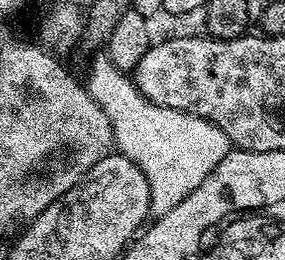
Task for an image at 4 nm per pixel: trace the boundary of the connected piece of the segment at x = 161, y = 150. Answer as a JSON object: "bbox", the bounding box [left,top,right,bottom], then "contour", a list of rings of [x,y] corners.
{"bbox":[87,52,231,218],"contour":[[[104,52],[98,54],[93,67],[89,70],[89,82],[87,81],[89,95],[99,103],[103,112],[107,112],[107,120],[111,122],[116,149],[124,158],[130,158],[143,172],[143,176],[147,176],[147,184],[151,192],[150,215],[153,218],[167,216],[167,212],[171,212],[171,208],[175,208],[179,200],[191,196],[191,192],[195,192],[195,188],[199,188],[199,184],[203,184],[203,180],[211,176],[215,164],[219,164],[219,160],[223,160],[223,156],[229,154],[231,149],[229,137],[218,126],[199,116],[191,116],[175,108],[151,104],[137,91],[132,77],[128,73],[117,70],[115,64],[111,64],[108,54]]]}

